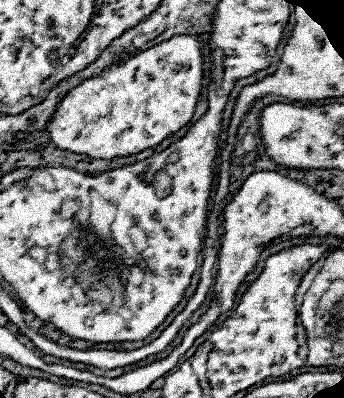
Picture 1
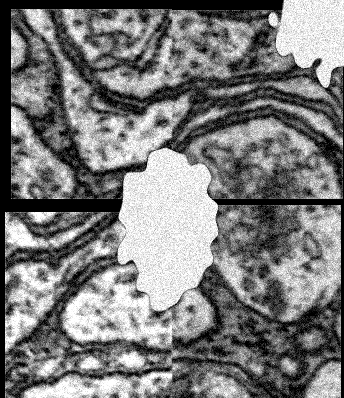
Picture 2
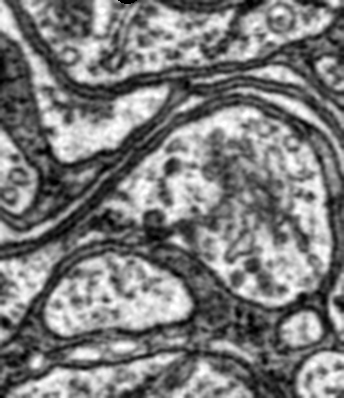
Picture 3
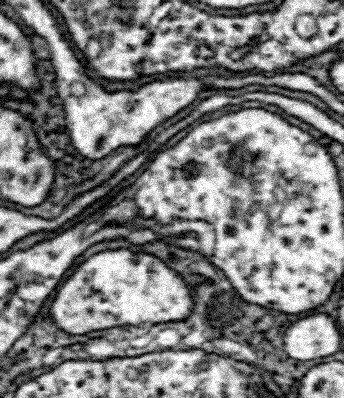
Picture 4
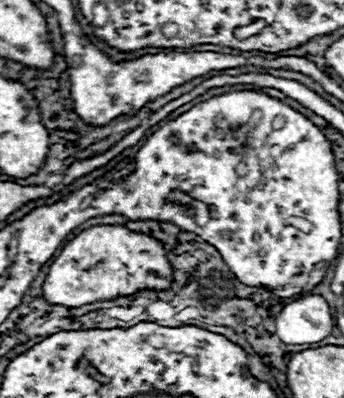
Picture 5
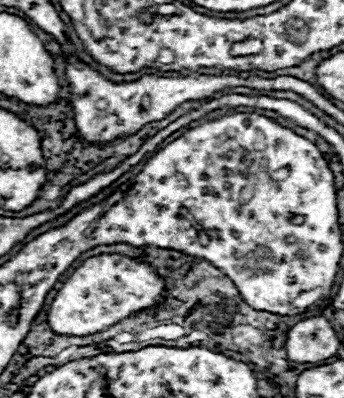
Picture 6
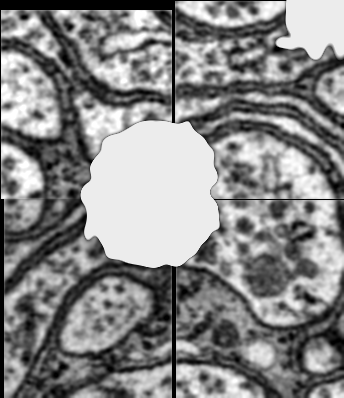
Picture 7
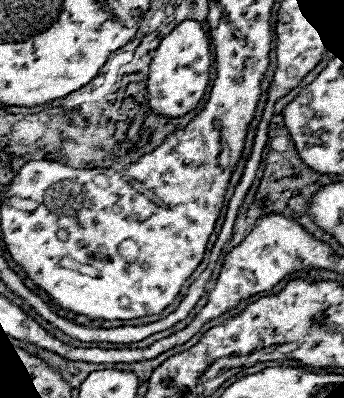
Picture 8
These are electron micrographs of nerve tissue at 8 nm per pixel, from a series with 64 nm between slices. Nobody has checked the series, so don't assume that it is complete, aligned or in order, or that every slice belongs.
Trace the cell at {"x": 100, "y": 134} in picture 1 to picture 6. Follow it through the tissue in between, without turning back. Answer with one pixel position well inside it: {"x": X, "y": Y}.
{"x": 109, "y": 288}

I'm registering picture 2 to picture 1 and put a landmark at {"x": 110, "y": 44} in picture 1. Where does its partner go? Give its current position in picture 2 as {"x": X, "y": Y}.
{"x": 130, "y": 373}

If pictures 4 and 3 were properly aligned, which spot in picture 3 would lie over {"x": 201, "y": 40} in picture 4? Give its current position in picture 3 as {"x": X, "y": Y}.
{"x": 175, "y": 39}

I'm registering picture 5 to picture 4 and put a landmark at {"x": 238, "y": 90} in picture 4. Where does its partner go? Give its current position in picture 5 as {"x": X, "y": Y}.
{"x": 241, "y": 69}

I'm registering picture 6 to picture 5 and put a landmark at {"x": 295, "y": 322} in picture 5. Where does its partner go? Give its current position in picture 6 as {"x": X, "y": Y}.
{"x": 303, "y": 340}

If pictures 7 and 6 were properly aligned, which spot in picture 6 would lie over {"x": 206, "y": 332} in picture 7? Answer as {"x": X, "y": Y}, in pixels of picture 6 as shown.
{"x": 196, "y": 316}

